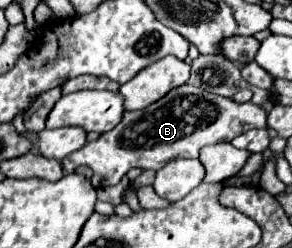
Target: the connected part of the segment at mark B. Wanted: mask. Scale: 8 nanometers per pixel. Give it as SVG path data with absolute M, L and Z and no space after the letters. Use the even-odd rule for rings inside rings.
M183 84L167 92L155 104L143 110L125 110L123 120L109 132L103 132L97 140L87 142L81 150L61 160L65 172L73 172L77 166L89 166L93 170L93 186L115 186L131 168L159 170L175 158L197 158L199 148L215 142L231 142L251 128L265 128L267 114L261 106L251 102L237 104L231 98L203 92L191 84Z

